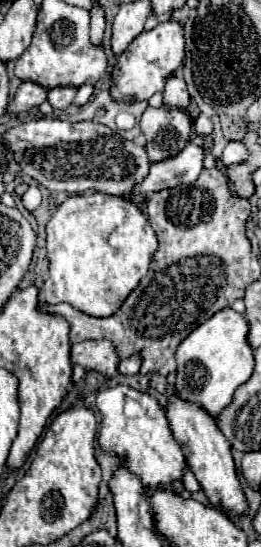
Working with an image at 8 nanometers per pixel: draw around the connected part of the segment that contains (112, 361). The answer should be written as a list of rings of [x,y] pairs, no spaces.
[[[90,339],[70,345],[72,363],[82,365],[86,371],[94,369],[106,377],[118,375],[118,353],[106,339]]]

